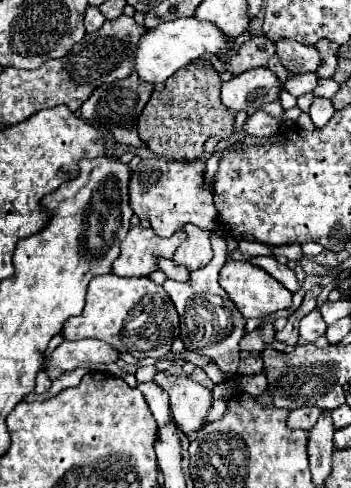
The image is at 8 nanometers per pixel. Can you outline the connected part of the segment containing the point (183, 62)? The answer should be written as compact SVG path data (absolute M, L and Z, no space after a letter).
M194 17L166 21L154 29L148 29L140 37L138 49L134 53L134 71L142 81L164 83L170 75L174 75L174 71L186 67L192 59L202 55L222 55L226 41L228 37L224 37L224 33L208 21L196 21Z

